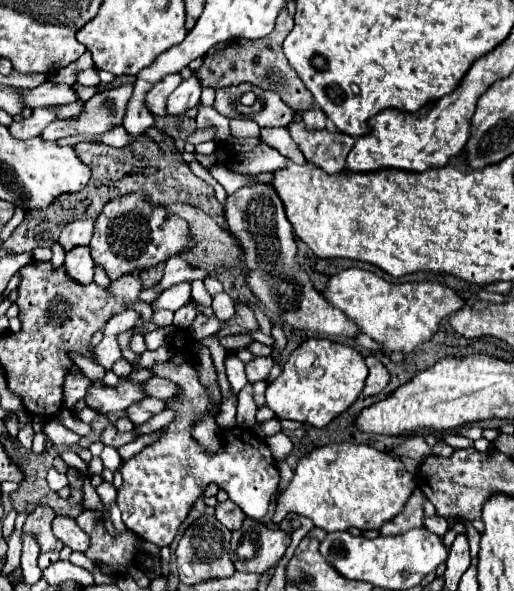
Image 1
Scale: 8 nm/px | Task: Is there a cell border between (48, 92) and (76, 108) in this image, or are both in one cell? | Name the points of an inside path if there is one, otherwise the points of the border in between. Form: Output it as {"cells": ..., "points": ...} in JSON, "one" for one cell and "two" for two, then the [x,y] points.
{"cells":"two","points":[[51,107],[55,105],[73,104],[74,102],[77,102],[79,99]]}

